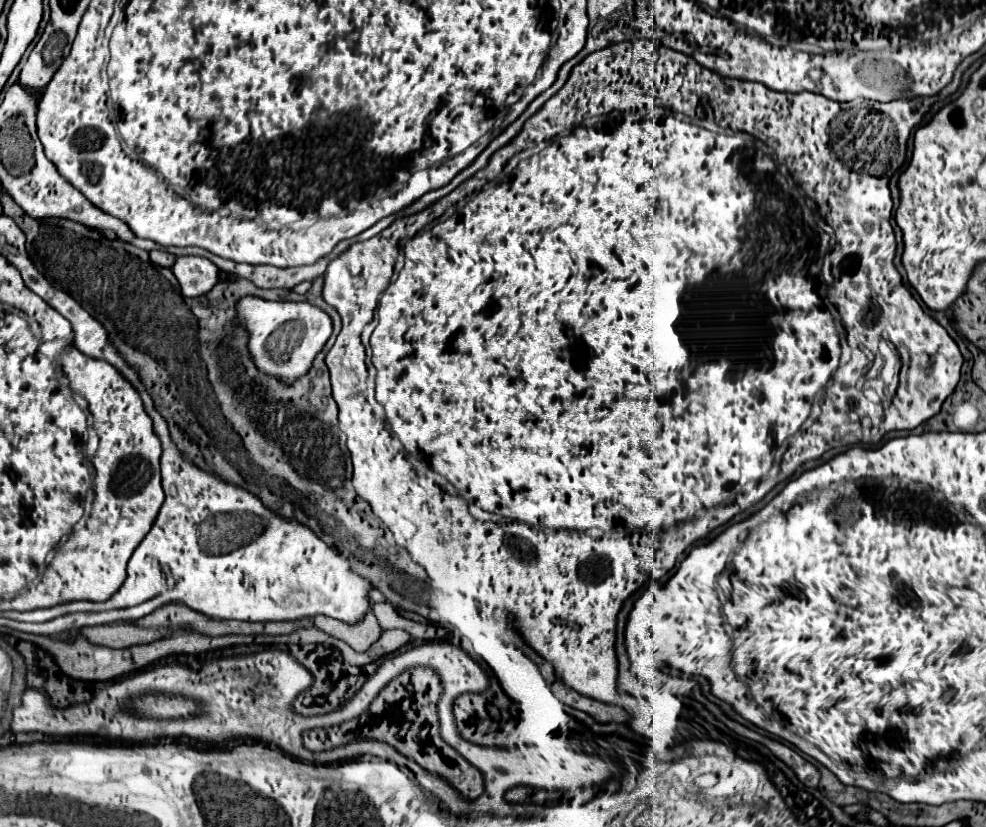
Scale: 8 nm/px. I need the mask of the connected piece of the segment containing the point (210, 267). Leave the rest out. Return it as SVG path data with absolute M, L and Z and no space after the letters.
M176 257L172 271L186 297L208 293L218 283L218 267L204 257Z

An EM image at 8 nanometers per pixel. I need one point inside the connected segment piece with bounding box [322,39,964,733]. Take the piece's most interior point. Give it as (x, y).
(620, 362)

